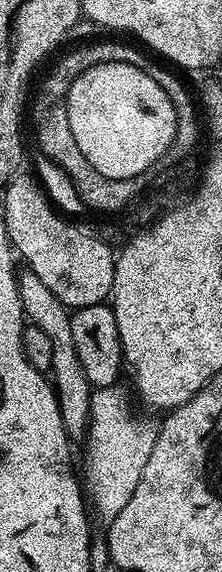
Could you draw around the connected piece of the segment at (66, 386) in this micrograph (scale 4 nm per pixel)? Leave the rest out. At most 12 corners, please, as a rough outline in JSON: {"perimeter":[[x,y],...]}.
{"perimeter":[[18,274],[25,318],[51,341],[51,382],[70,444],[84,444],[95,390],[75,353],[70,308]]}

